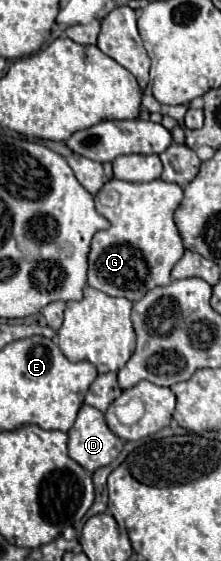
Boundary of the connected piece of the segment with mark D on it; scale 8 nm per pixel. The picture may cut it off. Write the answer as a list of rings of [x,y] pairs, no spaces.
[[[82,405],[78,419],[68,431],[68,455],[88,471],[110,465],[122,451],[124,441],[114,435],[104,419],[104,413]]]

